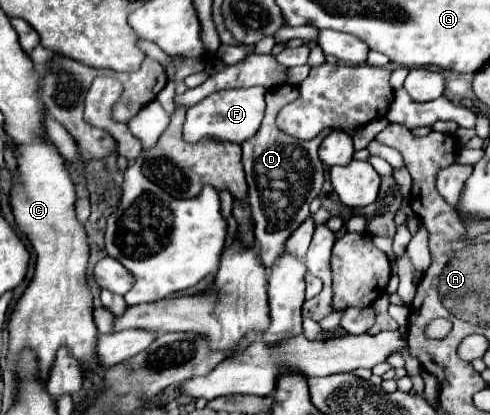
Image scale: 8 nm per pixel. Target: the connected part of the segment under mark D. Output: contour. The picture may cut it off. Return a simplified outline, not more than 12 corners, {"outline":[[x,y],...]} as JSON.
{"outline":[[268,90],[242,144],[254,236],[268,272],[320,194],[320,142],[276,128],[298,98]]}

